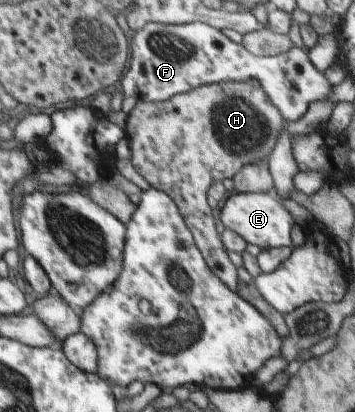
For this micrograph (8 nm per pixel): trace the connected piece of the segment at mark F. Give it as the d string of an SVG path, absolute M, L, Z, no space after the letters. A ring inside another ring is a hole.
M148 22L142 30L136 31L132 40L134 60L130 60L130 72L126 72L126 76L122 77L119 85L125 96L161 103L172 99L174 95L188 92L193 88L201 87L203 84L225 82L248 84L252 80L256 80L266 96L269 96L269 99L277 105L282 116L286 117L288 122L300 120L312 102L332 102L334 100L334 88L328 82L325 73L310 60L308 51L300 47L293 46L290 50L279 55L259 57L257 54L251 53L244 44L238 44L230 38L226 38L220 29L201 22L179 25Z

